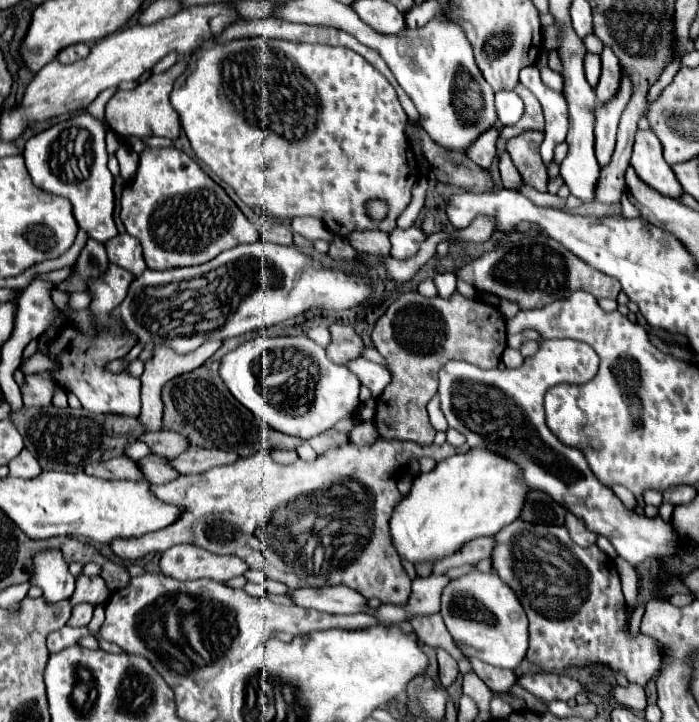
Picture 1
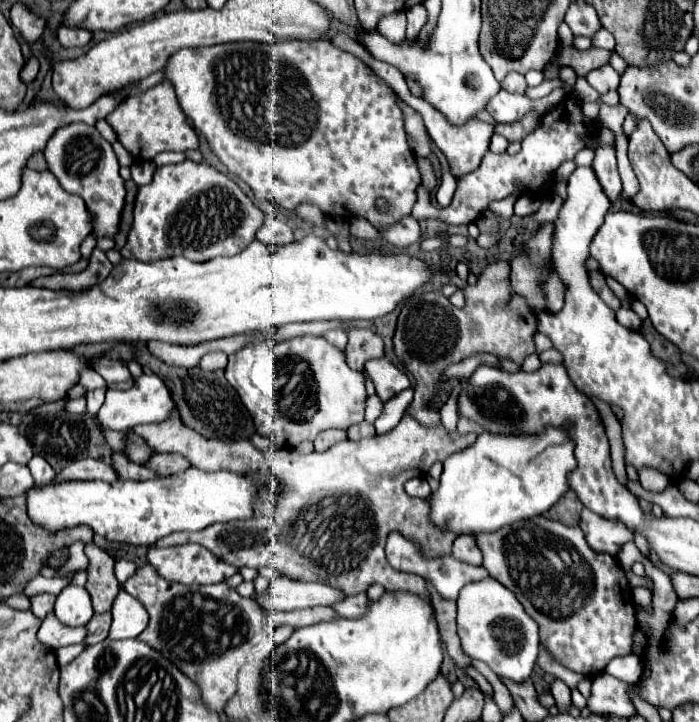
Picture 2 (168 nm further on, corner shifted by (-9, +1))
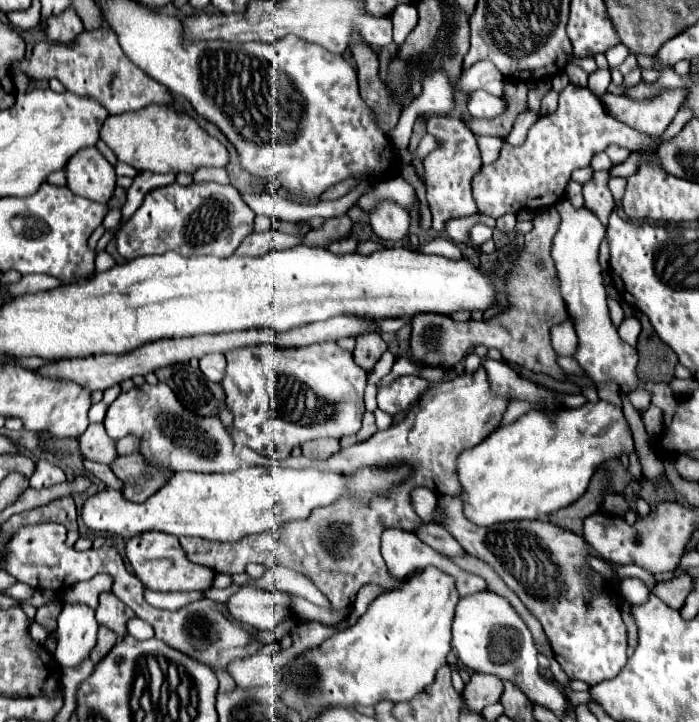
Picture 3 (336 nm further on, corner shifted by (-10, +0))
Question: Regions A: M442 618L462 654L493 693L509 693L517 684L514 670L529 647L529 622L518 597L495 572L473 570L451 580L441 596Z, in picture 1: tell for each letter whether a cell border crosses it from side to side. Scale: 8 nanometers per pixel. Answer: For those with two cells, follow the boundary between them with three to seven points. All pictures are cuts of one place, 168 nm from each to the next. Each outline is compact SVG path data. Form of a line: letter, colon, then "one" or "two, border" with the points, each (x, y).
A: two, border (468, 659), (470, 657), (479, 658), (493, 666), (513, 671)

